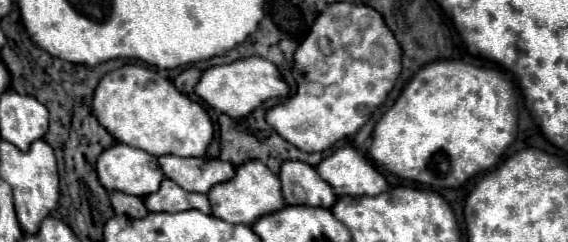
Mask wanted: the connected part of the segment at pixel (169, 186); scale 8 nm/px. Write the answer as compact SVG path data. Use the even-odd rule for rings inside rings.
M165 178L161 188L149 196L145 196L145 206L149 212L183 212L183 210L199 210L203 214L211 214L209 198L205 194L185 192L181 186Z

